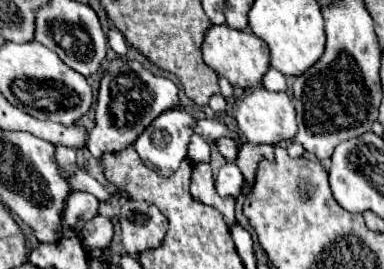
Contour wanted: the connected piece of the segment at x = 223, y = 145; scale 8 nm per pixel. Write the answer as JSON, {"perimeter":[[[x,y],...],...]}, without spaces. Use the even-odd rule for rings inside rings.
{"perimeter":[[[226,137],[226,139],[218,139],[216,145],[218,145],[220,153],[222,153],[226,159],[236,159],[238,149],[236,149],[236,143],[234,143],[230,137]]]}

